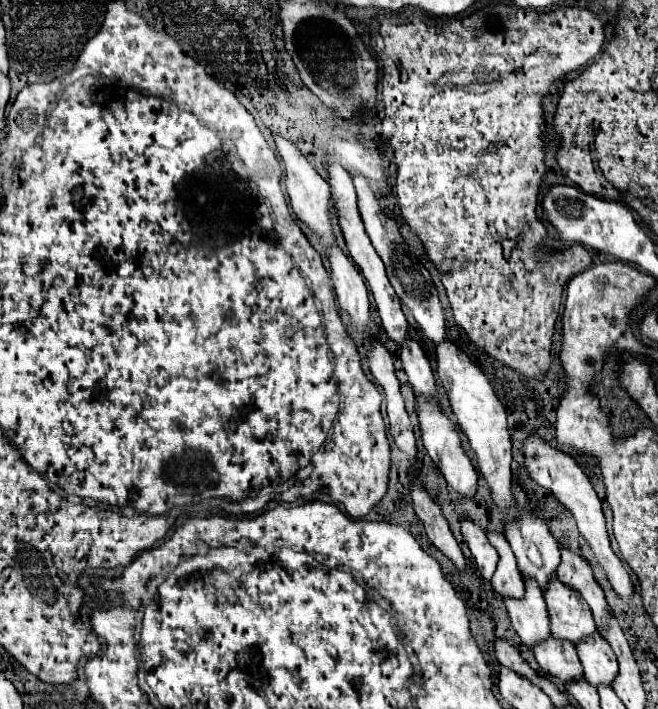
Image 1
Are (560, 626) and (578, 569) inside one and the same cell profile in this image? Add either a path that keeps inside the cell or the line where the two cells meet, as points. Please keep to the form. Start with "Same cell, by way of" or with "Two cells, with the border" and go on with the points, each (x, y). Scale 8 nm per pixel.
Two cells, with the border (556, 578), (561, 583), (571, 587), (571, 589), (578, 591), (579, 595), (586, 601), (586, 604), (591, 608), (598, 634)

